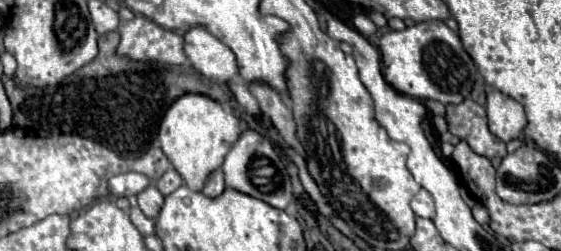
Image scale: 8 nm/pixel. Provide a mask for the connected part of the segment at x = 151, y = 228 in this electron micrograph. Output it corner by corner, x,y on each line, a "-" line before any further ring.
131,207
129,217
131,217
131,223
141,231
141,235
155,233
155,221
149,219
149,217
145,217
143,211
139,211
139,207

